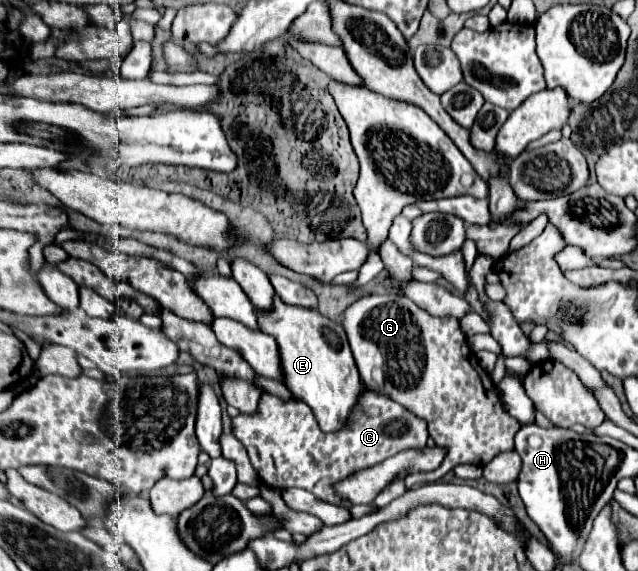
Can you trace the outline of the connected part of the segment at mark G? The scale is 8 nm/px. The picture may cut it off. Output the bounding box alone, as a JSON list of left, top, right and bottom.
[342,294,520,490]

